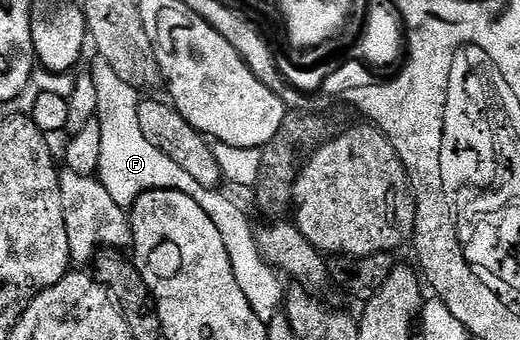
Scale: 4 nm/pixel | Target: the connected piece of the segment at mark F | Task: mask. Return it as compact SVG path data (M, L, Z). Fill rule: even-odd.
M98 63L98 66L92 70L92 76L96 83L96 103L98 104L96 119L100 123L100 167L96 176L108 191L108 195L112 195L112 199L116 199L118 206L124 210L129 210L130 206L136 203L136 199L150 189L175 189L188 195L188 199L196 199L196 203L200 203L200 207L204 207L204 215L208 215L208 219L212 219L212 223L216 223L216 231L220 231L220 239L224 239L228 259L232 259L232 275L236 275L236 283L240 283L240 291L244 291L244 299L248 299L248 307L252 307L252 311L256 311L256 319L269 323L271 319L279 316L284 305L283 278L278 270L267 264L260 255L255 228L250 227L250 221L246 218L245 211L232 198L225 197L222 191L200 187L200 183L196 183L196 179L192 179L192 175L188 175L188 171L184 171L176 163L172 163L172 159L168 159L168 155L164 155L164 151L152 147L152 143L148 143L148 139L144 139L144 131L140 131L140 115L138 114L139 90L124 83L124 79L120 79L120 75L116 75L116 71L112 71L112 67L108 67L105 63Z

